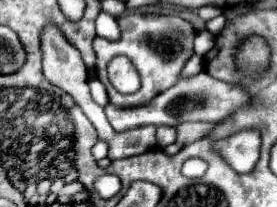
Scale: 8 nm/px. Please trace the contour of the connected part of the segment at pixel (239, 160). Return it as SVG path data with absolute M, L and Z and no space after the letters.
M256 128L238 130L212 144L212 150L224 158L236 172L244 174L252 170L260 156L260 132Z

